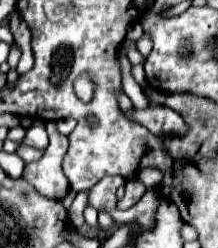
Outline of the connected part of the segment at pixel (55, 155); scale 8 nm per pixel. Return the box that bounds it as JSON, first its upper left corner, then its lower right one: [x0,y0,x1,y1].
[22,122,70,200]

